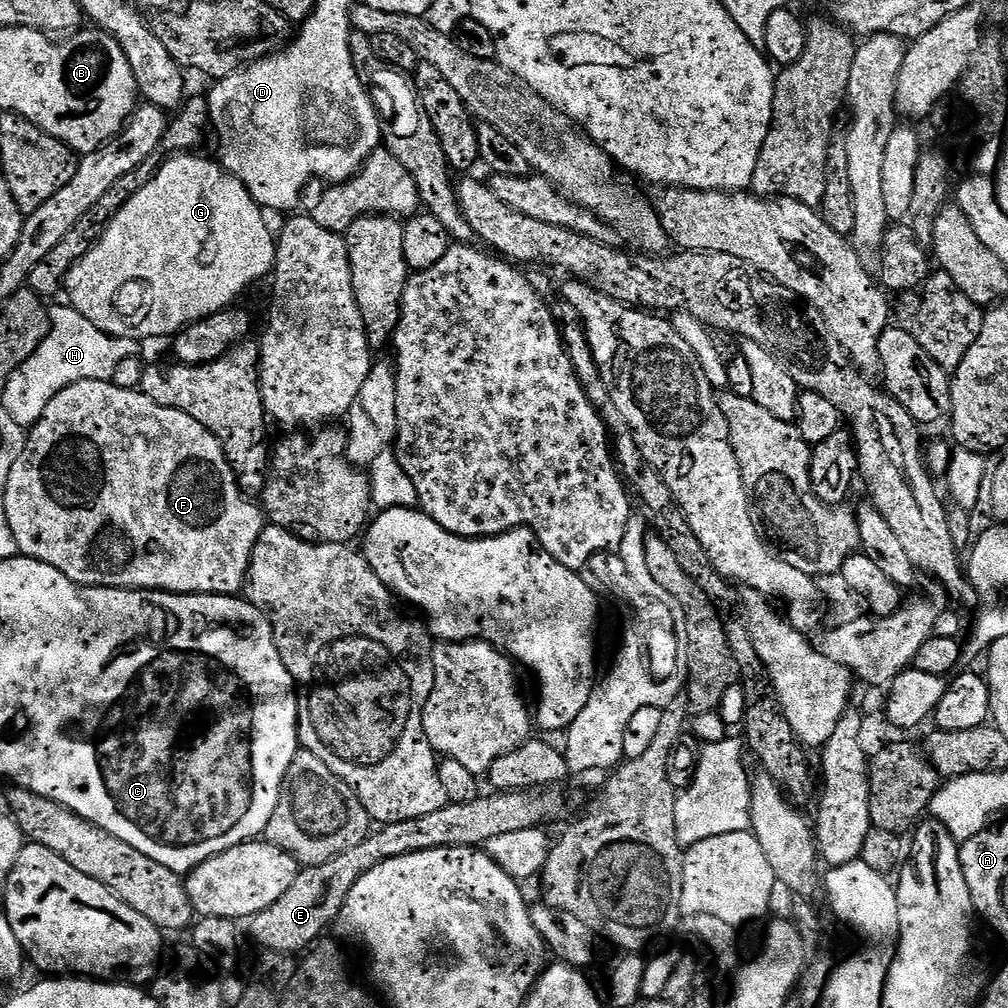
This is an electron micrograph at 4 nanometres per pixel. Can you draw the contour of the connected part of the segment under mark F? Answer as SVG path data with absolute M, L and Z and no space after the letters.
M83 380L66 386L66 390L48 403L40 421L31 425L25 449L18 454L18 460L11 467L5 492L6 519L17 543L17 553L46 562L46 566L54 566L54 570L62 570L70 582L81 584L83 588L142 588L149 592L210 596L239 593L239 588L241 591L246 584L254 546L266 527L263 511L257 505L255 508L252 505L255 503L242 491L218 438L210 434L202 422L194 422L194 418L190 418L190 414L182 414L182 410L150 402L150 398L135 387L123 388L116 383L112 380Z

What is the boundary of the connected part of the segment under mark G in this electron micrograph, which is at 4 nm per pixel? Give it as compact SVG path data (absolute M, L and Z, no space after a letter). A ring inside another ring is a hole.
M200 154L167 157L154 178L112 216L99 240L66 274L62 288L65 293L68 291L67 303L94 322L98 330L137 342L151 336L175 337L188 325L233 307L251 284L273 271L277 237L264 221L265 209L254 202L244 183L223 164L196 155ZM134 288L138 290L129 310L124 300Z

